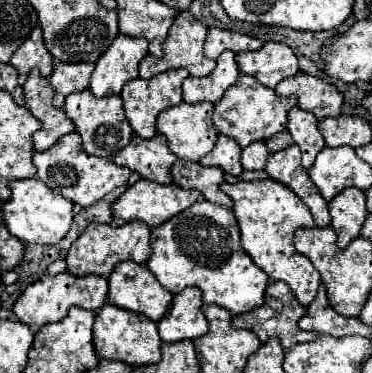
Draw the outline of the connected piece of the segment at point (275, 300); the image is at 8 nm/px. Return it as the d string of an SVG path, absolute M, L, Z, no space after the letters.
M272 281L272 283L268 283L268 287L264 291L264 303L258 309L250 311L250 313L232 315L232 325L238 327L238 329L250 329L250 331L254 331L262 343L266 343L270 337L280 337L284 351L288 351L294 343L314 341L318 337L316 333L308 333L308 331L302 331L298 327L298 319L304 313L306 313L306 307L302 307L298 303L298 299L290 291L290 287L286 283L282 283L282 281Z

